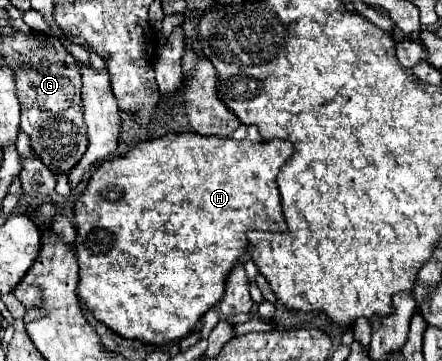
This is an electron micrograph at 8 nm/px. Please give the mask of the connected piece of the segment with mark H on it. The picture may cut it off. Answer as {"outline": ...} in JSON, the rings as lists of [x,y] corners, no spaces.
{"outline":[[[178,132],[178,134],[166,134],[156,140],[142,142],[134,150],[130,150],[126,156],[106,160],[98,166],[98,170],[92,174],[86,190],[76,200],[74,208],[74,220],[76,220],[76,256],[80,266],[80,282],[78,282],[78,298],[88,306],[88,310],[94,314],[96,320],[106,324],[110,330],[124,338],[140,340],[146,344],[168,344],[180,338],[186,338],[190,330],[200,322],[200,318],[214,308],[220,298],[224,296],[224,286],[234,270],[234,266],[240,262],[246,262],[246,252],[250,252],[250,240],[246,238],[248,230],[270,230],[270,232],[286,232],[286,222],[280,206],[280,192],[276,184],[276,176],[280,168],[288,162],[288,158],[294,154],[294,146],[288,140],[270,140],[270,142],[250,142],[250,140],[234,140],[234,138],[220,138],[220,136],[200,136],[196,132]]]}

